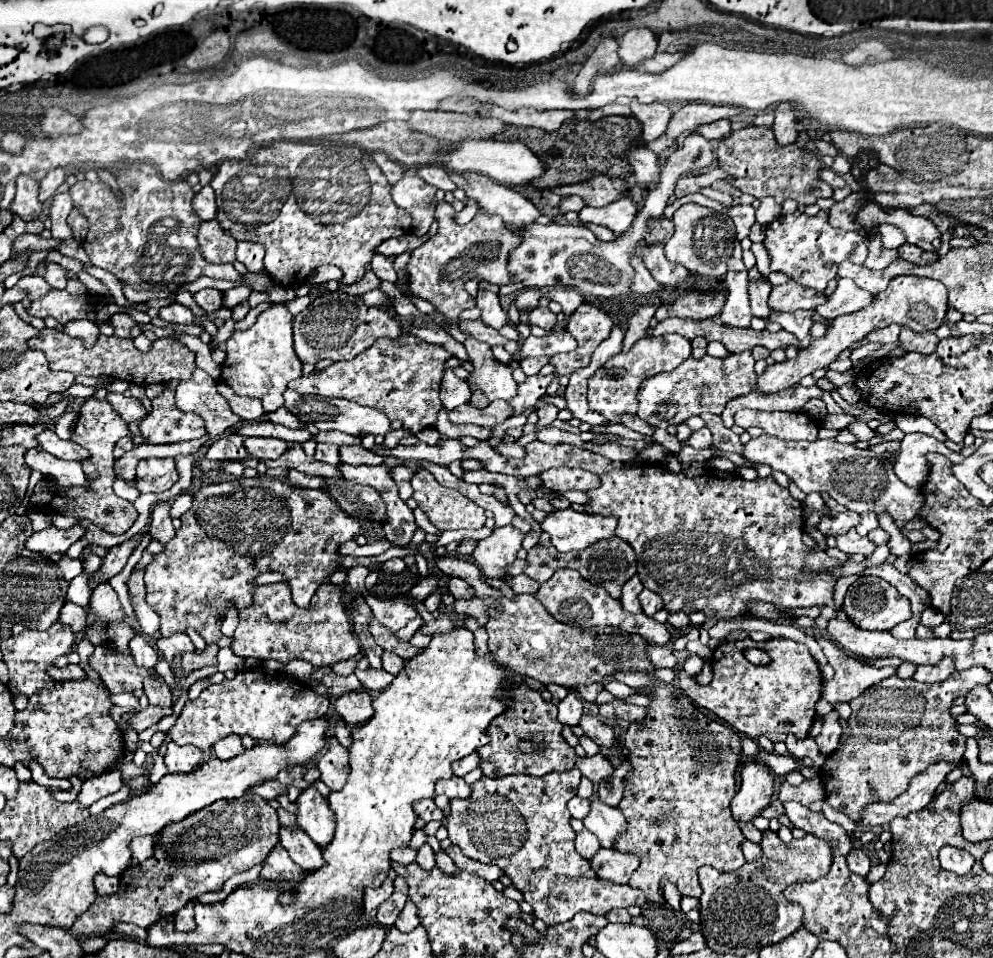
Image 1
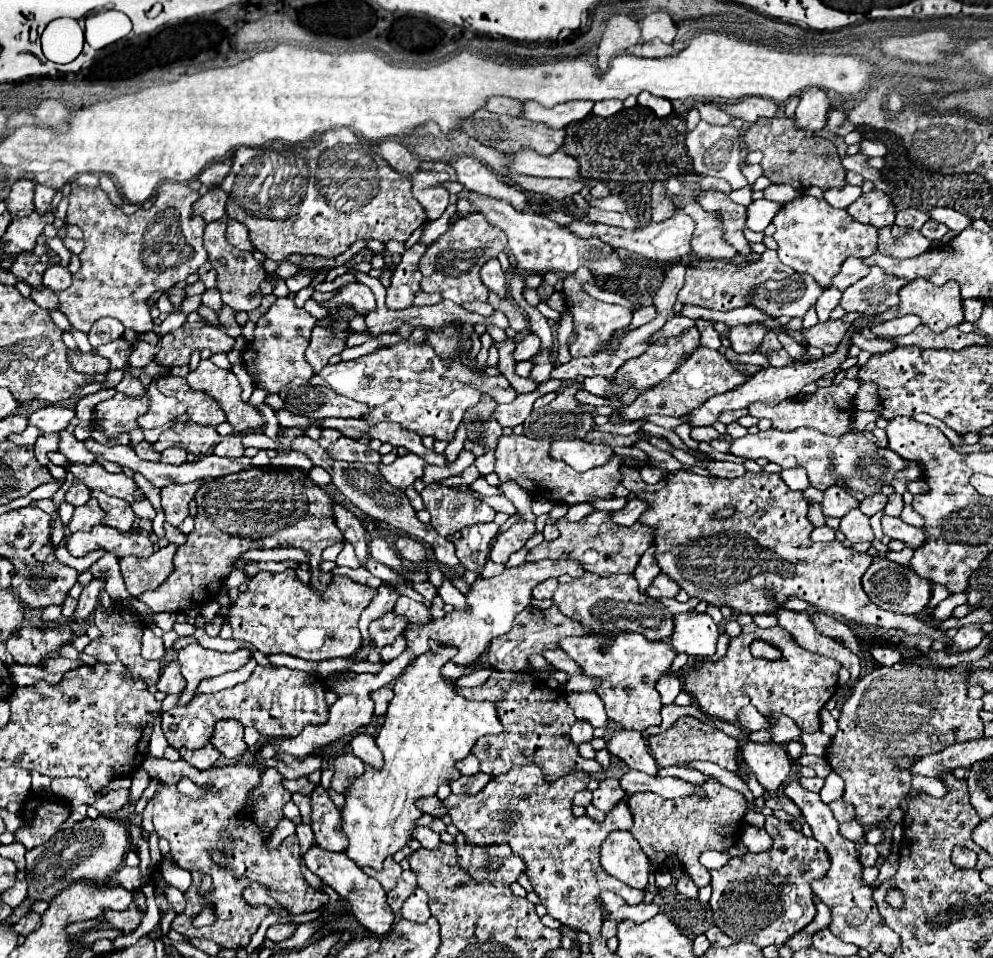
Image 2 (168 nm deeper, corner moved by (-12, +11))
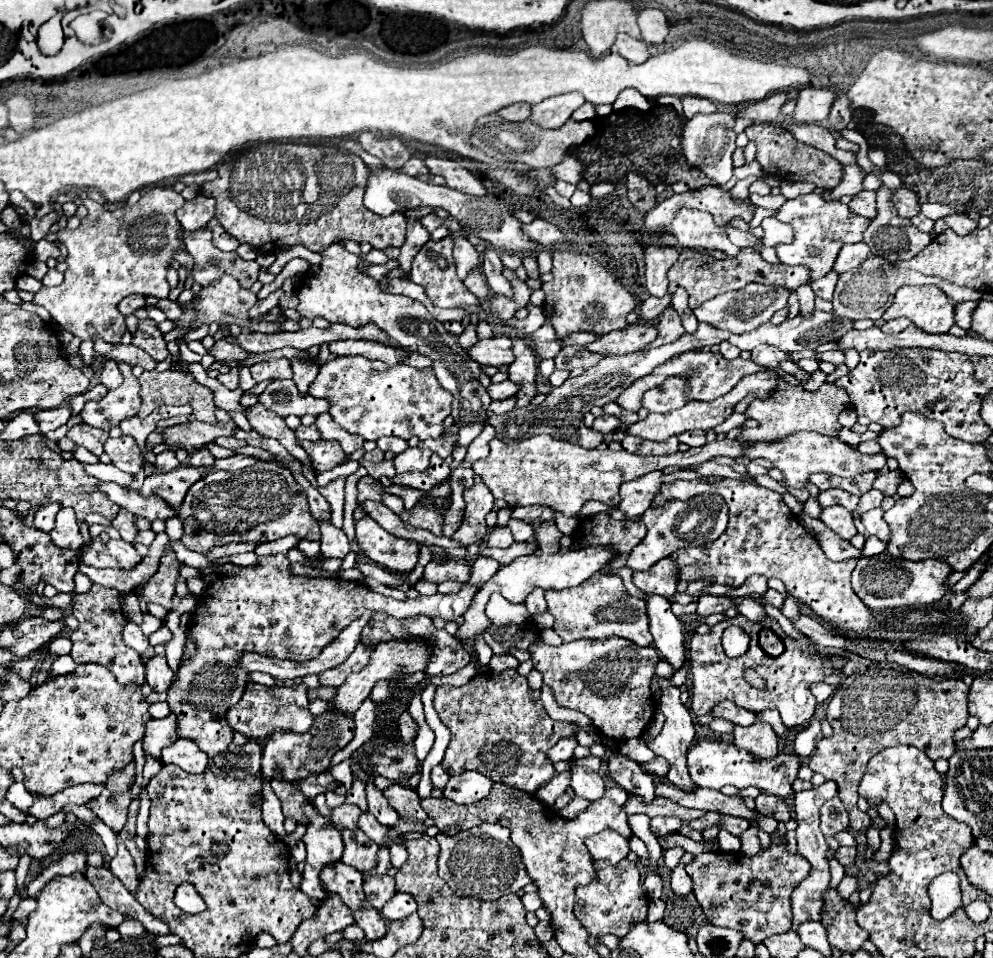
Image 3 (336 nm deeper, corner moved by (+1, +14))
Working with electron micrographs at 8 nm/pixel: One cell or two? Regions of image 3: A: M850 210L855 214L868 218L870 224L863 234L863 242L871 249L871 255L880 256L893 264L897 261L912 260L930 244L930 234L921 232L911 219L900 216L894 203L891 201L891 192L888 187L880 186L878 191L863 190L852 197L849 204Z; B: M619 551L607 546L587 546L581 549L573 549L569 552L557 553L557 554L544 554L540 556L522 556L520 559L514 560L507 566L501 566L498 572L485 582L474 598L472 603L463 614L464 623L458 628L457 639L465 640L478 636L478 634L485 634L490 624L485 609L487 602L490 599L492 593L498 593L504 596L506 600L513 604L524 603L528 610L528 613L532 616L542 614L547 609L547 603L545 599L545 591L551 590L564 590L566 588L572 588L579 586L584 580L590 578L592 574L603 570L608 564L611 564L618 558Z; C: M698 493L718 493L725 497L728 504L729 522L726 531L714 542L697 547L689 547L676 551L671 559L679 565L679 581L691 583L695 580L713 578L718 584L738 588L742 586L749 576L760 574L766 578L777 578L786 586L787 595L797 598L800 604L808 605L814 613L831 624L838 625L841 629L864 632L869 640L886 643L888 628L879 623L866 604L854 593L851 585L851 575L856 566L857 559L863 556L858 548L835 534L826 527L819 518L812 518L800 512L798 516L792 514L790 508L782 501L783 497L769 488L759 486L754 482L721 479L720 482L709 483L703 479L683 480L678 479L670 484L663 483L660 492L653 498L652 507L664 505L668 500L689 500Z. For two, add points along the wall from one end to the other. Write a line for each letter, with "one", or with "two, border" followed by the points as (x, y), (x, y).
A: two, border (876, 191), (876, 214), (871, 221)
B: two, border (544, 591), (540, 588), (535, 588), (526, 597), (524, 602)
C: two, border (796, 516), (829, 559), (856, 559)

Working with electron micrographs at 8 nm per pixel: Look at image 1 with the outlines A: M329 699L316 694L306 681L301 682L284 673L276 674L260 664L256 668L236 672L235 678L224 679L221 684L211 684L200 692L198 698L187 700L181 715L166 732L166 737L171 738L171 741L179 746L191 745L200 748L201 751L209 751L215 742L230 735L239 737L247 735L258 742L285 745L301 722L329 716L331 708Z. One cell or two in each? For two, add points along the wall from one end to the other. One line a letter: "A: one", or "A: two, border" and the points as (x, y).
A: one

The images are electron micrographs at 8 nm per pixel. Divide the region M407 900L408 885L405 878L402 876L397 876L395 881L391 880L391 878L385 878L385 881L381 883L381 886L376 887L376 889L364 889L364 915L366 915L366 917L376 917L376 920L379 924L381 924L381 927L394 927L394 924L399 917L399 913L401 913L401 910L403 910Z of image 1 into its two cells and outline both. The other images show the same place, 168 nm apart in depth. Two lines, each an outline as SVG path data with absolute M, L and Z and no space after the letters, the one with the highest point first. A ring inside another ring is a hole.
M397 876L394 881L393 894L377 908L376 920L381 924L381 927L394 927L394 924L399 917L399 913L403 910L407 900L407 882L402 876Z
M385 878L381 886L376 887L376 889L364 889L364 915L366 915L366 917L376 917L378 906L389 899L389 896L393 894L393 889L394 880L391 880L391 878Z

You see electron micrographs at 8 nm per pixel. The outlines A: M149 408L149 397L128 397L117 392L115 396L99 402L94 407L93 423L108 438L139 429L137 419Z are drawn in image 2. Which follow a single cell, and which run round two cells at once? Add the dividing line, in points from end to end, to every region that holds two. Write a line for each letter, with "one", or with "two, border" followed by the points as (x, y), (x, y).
A: one

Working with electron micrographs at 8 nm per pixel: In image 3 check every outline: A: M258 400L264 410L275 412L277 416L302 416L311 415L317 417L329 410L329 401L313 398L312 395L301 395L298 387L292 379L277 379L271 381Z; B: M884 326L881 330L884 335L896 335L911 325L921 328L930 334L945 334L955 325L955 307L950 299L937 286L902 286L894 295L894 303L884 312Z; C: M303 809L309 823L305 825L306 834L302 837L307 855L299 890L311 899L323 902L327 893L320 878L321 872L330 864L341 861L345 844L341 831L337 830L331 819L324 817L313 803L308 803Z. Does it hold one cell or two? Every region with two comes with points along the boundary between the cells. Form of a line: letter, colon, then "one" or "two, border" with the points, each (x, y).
A: one
B: two, border (886, 322), (890, 319), (905, 316), (913, 324)
C: one

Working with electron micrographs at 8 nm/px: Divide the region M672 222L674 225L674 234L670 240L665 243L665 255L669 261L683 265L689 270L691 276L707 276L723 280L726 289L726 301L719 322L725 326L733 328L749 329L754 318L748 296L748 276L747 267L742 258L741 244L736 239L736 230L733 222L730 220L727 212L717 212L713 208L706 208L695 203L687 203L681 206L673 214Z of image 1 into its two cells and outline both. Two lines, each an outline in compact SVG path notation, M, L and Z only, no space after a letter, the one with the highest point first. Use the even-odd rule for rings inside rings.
M695 203L681 206L673 214L674 234L665 243L665 255L669 261L683 265L691 276L707 276L723 280L728 271L729 258L733 255L736 230L727 212L717 212Z
M734 241L733 255L727 261L728 271L723 277L726 301L719 322L733 328L749 329L754 318L748 296L747 267L742 258L739 241Z

